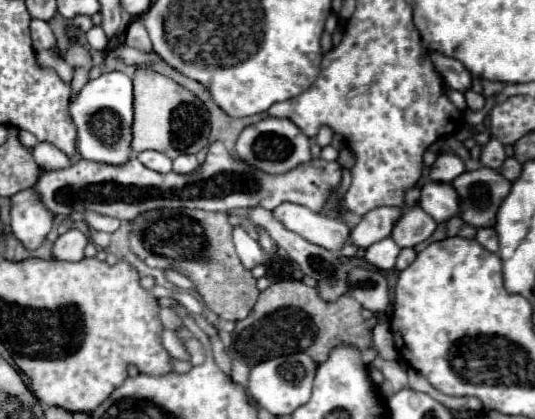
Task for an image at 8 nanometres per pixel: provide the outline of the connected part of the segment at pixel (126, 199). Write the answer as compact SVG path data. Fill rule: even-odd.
M211 143L205 163L191 175L181 173L157 173L133 159L129 165L111 167L93 161L77 161L59 171L43 171L39 183L35 185L37 193L53 213L71 215L95 211L99 215L117 217L121 221L133 221L137 215L153 209L203 209L203 211L231 211L231 209L249 209L261 205L265 209L275 209L277 205L289 201L309 207L311 211L323 211L329 197L341 183L341 165L337 161L327 163L323 159L313 159L309 165L301 165L281 177L269 177L257 169L249 169L243 161L229 157L223 143Z

